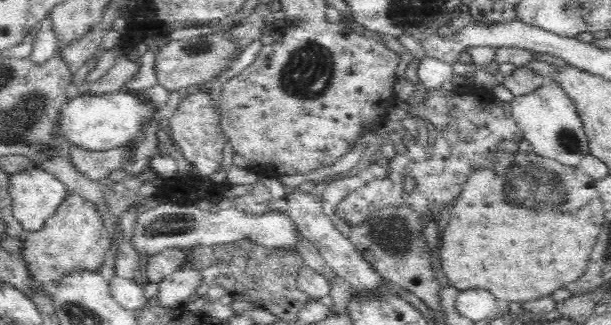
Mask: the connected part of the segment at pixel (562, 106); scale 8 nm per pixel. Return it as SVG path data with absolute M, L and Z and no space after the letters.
M547 82L531 94L515 96L509 103L524 138L533 146L535 154L568 167L577 167L581 160L590 154L588 138L577 115L577 109L557 83Z

